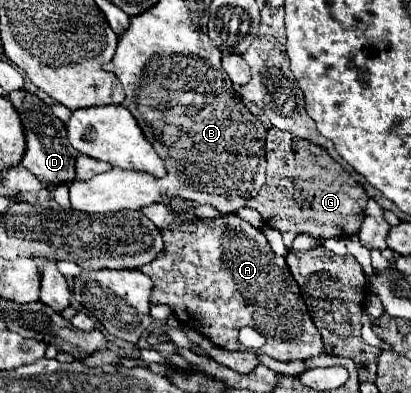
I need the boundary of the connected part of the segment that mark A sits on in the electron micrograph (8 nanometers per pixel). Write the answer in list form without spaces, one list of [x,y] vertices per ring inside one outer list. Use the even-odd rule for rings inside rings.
[[[236,214],[198,220],[194,224],[186,222],[182,224],[182,228],[178,226],[162,230],[162,240],[164,240],[164,252],[156,256],[156,260],[140,268],[154,280],[150,304],[170,306],[180,324],[184,326],[194,324],[196,332],[210,338],[214,346],[224,350],[242,350],[238,330],[242,326],[250,326],[266,338],[266,344],[260,350],[256,350],[256,354],[266,354],[280,362],[290,362],[298,358],[306,360],[324,354],[320,334],[310,320],[310,314],[304,306],[298,284],[288,270],[286,260],[282,256],[274,256],[266,236],[250,222],[242,220]]]

